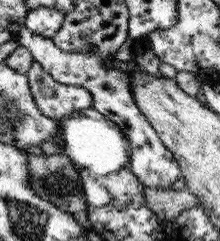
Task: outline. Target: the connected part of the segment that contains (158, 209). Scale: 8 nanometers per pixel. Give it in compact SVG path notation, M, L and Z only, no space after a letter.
M145 187L143 196L146 206L153 210L159 218L167 218L169 221L175 220L182 210L201 207L198 198L186 188L183 190L169 188L162 191Z

